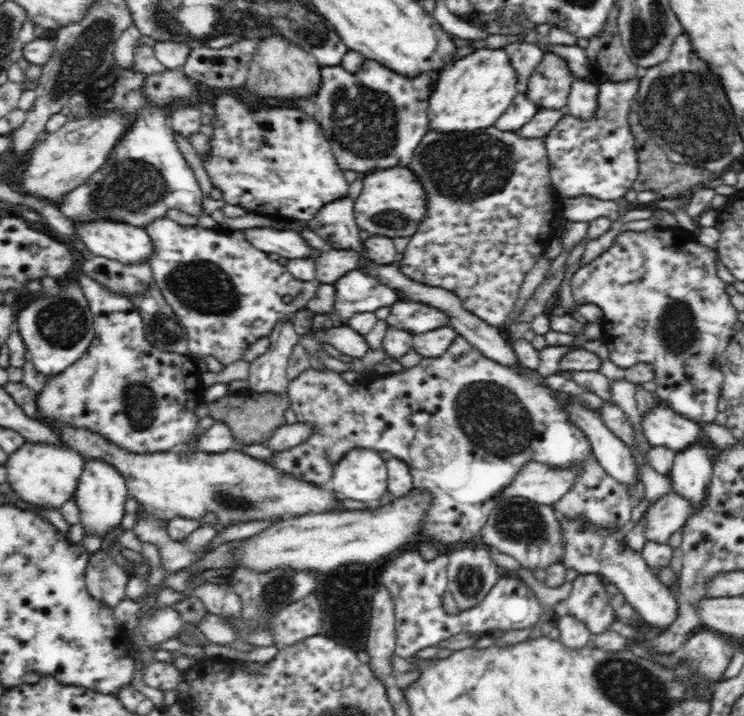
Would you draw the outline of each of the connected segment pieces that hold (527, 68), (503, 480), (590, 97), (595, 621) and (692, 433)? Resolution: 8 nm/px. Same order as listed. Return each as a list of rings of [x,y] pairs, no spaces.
[[[518,41],[508,43],[504,48],[506,55],[510,56],[510,63],[516,71],[517,79],[521,89],[528,84],[528,78],[533,71],[540,65],[545,52],[542,52],[538,44]]]
[[[459,334],[452,340],[452,344],[448,346],[444,354],[438,356],[438,358],[423,358],[417,365],[407,368],[400,373],[391,373],[388,376],[379,375],[378,377],[368,378],[367,375],[362,375],[356,385],[346,383],[346,381],[340,377],[340,372],[328,369],[316,370],[310,367],[301,372],[293,381],[288,382],[287,394],[290,398],[290,409],[296,413],[298,423],[313,426],[313,434],[311,438],[307,439],[302,445],[296,446],[291,450],[284,450],[280,453],[274,452],[271,462],[266,464],[274,466],[284,474],[319,486],[332,479],[338,462],[342,460],[342,457],[344,457],[346,453],[353,449],[371,449],[377,451],[378,454],[382,454],[382,458],[399,458],[400,460],[404,460],[404,463],[410,468],[410,473],[413,477],[413,488],[421,490],[421,492],[427,492],[431,496],[432,505],[430,505],[430,508],[425,514],[425,520],[422,524],[422,528],[419,530],[419,534],[429,537],[426,538],[429,543],[438,543],[439,547],[442,549],[446,548],[448,553],[452,551],[454,546],[464,547],[477,540],[481,528],[488,520],[490,511],[496,508],[496,505],[502,504],[502,498],[500,498],[501,492],[510,486],[512,480],[518,475],[518,472],[520,472],[528,462],[540,462],[548,465],[548,467],[560,469],[568,469],[569,467],[580,465],[582,470],[580,470],[580,474],[578,474],[578,478],[576,478],[576,482],[574,482],[575,486],[572,486],[572,489],[570,489],[568,493],[552,505],[555,512],[570,520],[576,520],[577,518],[577,520],[581,520],[581,522],[595,525],[595,528],[611,528],[612,530],[623,529],[624,524],[630,521],[630,514],[632,514],[632,508],[635,506],[634,499],[628,495],[628,489],[626,487],[604,471],[604,468],[598,463],[596,455],[593,454],[590,440],[574,422],[571,422],[567,408],[559,402],[556,393],[554,393],[552,389],[548,389],[548,387],[542,383],[543,378],[544,377],[538,374],[538,372],[532,370],[528,371],[526,367],[522,369],[522,367],[512,367],[512,365],[503,365],[502,363],[490,360]]]
[[[574,75],[565,109],[567,114],[571,114],[574,118],[590,120],[598,110],[598,84]]]
[[[579,574],[565,598],[570,616],[583,622],[592,635],[608,632],[617,620],[604,581],[598,574]]]
[[[661,402],[650,413],[641,416],[641,424],[651,446],[670,448],[675,454],[691,445],[713,446],[697,422],[684,419]]]

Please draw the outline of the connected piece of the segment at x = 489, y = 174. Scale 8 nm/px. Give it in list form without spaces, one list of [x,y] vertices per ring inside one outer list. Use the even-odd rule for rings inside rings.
[[[495,126],[476,130],[476,132],[461,131],[446,134],[426,130],[426,134],[422,136],[418,148],[414,150],[414,158],[410,160],[408,167],[416,173],[422,188],[426,191],[427,209],[426,216],[422,218],[418,230],[410,236],[410,241],[403,252],[402,260],[398,262],[402,273],[416,282],[453,292],[460,297],[466,310],[478,315],[478,318],[485,320],[488,324],[500,327],[506,320],[506,316],[514,310],[514,304],[518,300],[518,292],[520,292],[522,282],[525,282],[525,276],[536,264],[536,261],[542,257],[545,247],[563,226],[561,200],[555,197],[556,194],[550,194],[550,186],[552,185],[550,180],[550,163],[548,163],[548,153],[546,153],[544,138],[524,138],[513,132],[498,130]]]

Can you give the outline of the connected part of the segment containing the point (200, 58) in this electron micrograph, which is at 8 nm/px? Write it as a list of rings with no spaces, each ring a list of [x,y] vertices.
[[[242,38],[222,50],[192,49],[181,70],[187,77],[211,88],[241,87],[250,72],[256,44],[251,38]]]

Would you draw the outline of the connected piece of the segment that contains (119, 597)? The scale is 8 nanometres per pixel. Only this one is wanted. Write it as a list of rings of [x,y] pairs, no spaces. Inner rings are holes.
[[[100,549],[89,555],[84,578],[86,588],[101,604],[114,609],[126,598],[126,584],[130,576],[108,552]]]

